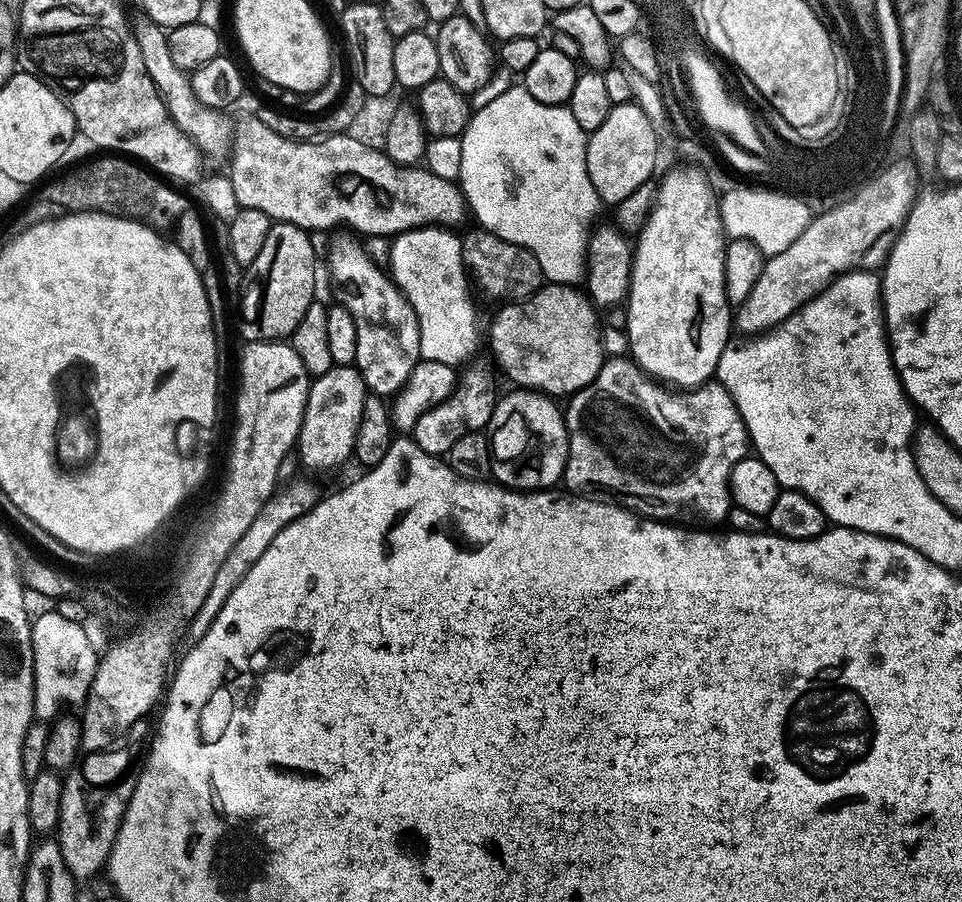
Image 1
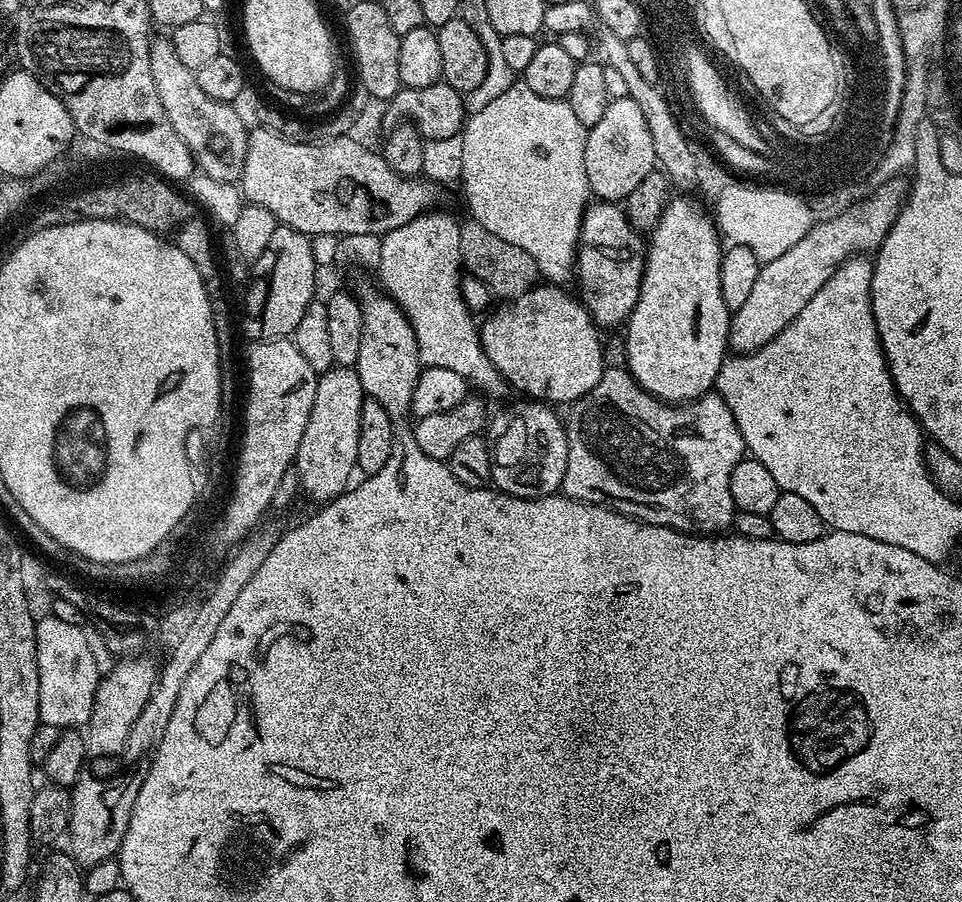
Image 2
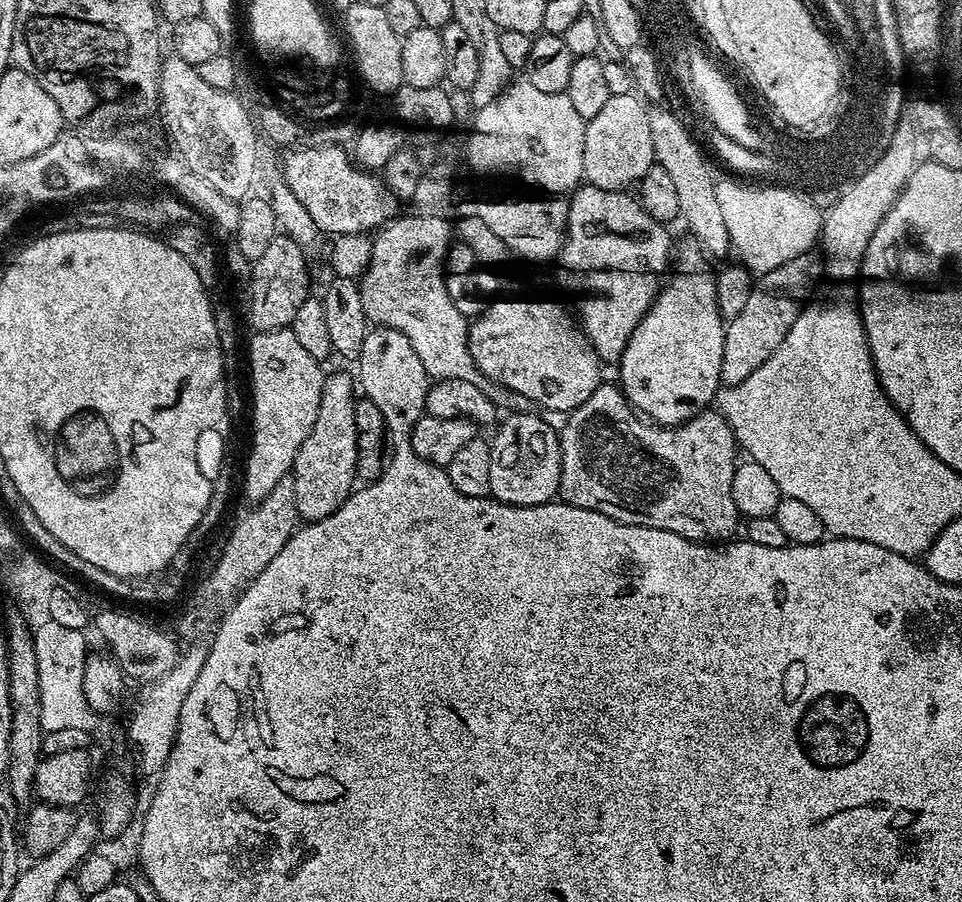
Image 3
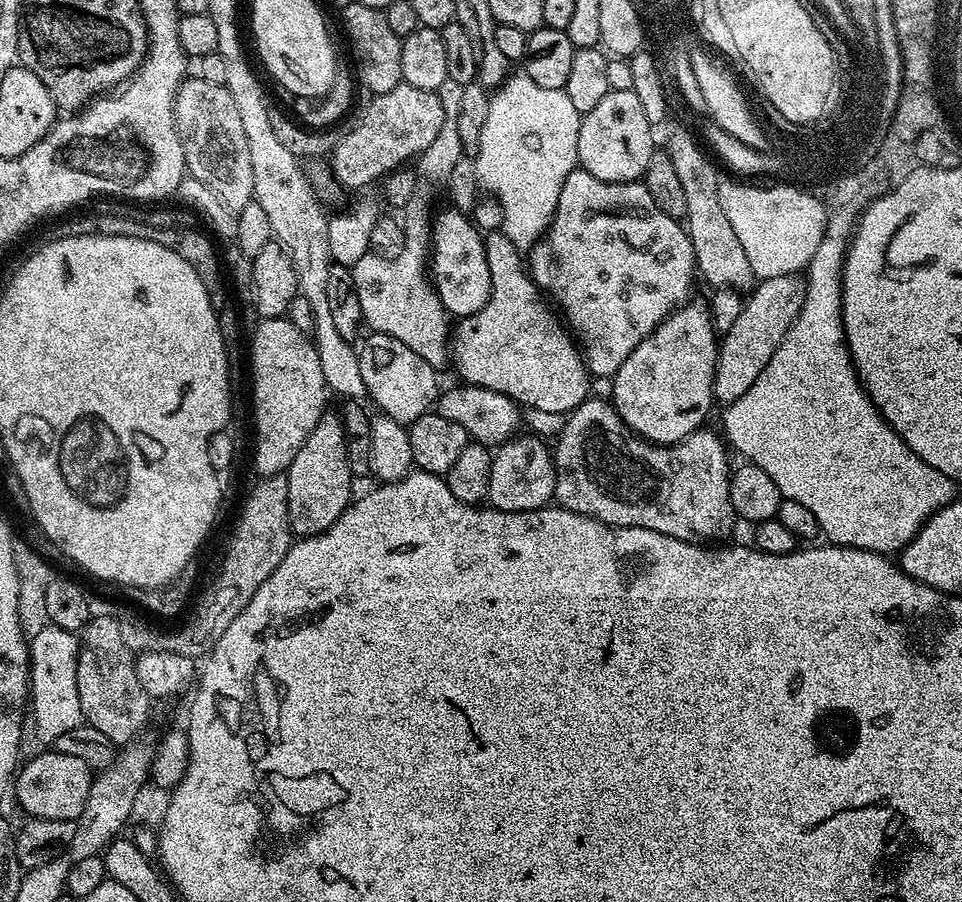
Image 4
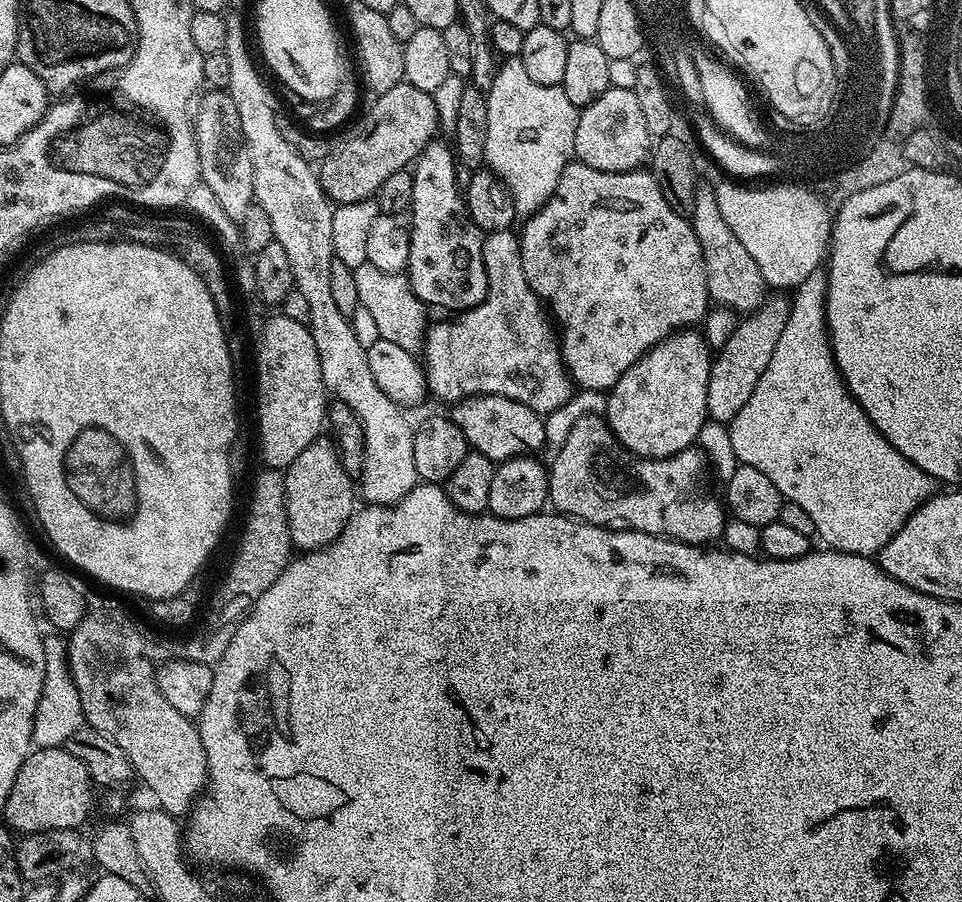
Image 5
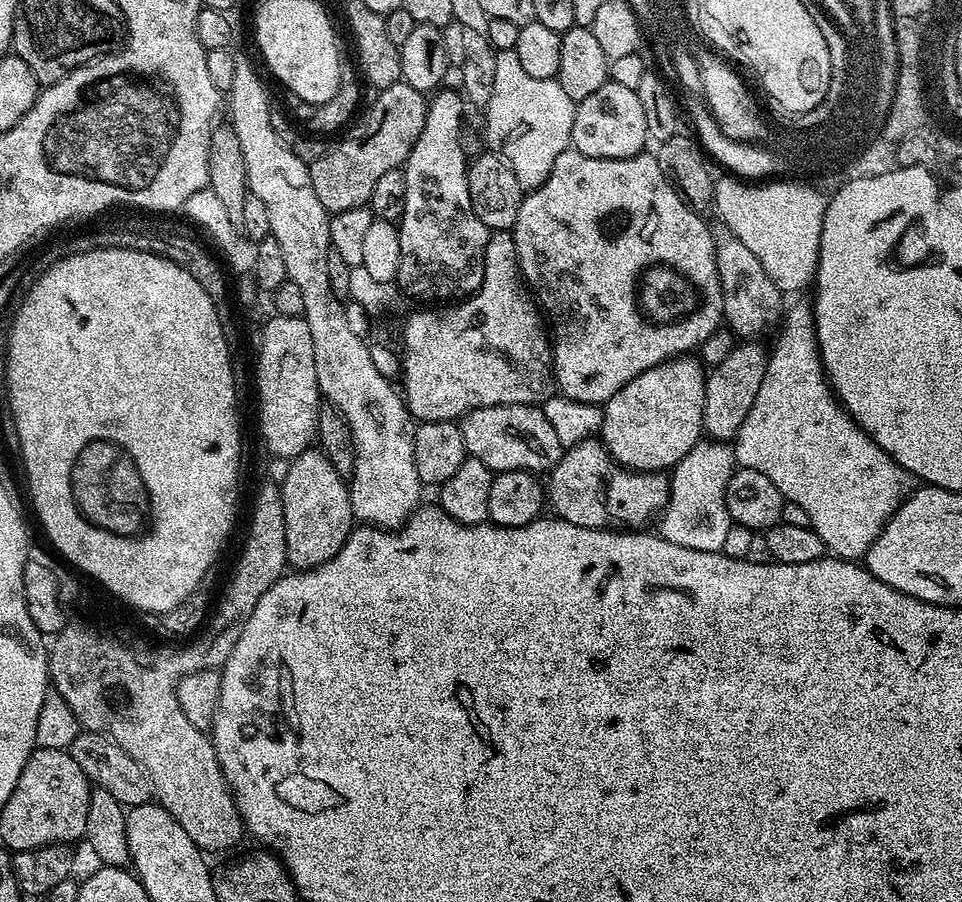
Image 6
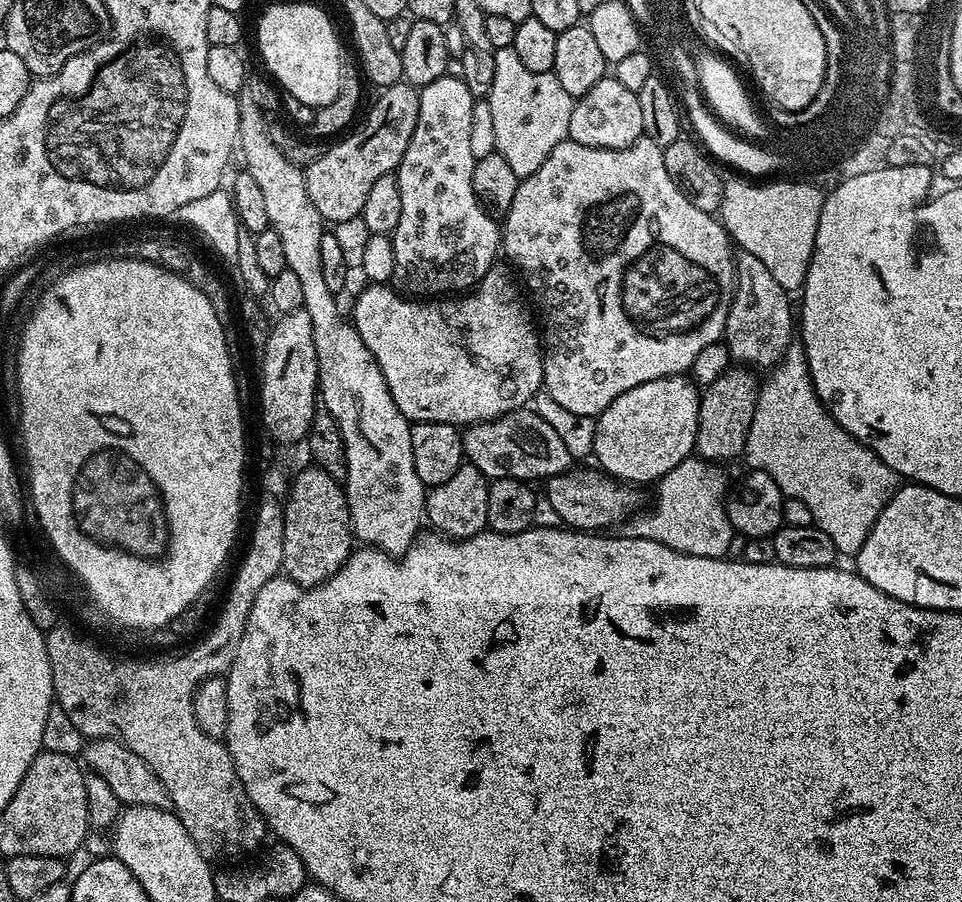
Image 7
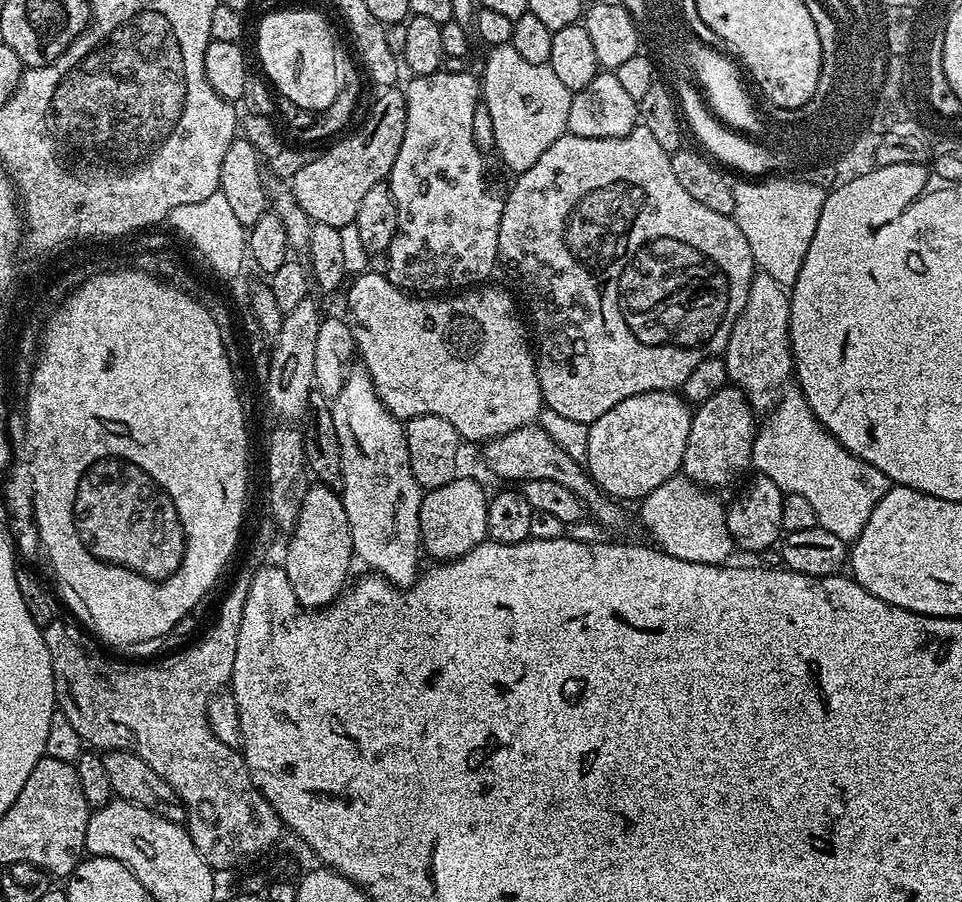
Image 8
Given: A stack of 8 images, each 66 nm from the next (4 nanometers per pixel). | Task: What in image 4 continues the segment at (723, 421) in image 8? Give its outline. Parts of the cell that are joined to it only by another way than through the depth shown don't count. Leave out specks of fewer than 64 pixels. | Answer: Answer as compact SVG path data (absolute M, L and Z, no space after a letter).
M803 275L783 276L782 278L766 278L759 281L751 289L750 295L742 306L742 314L730 326L730 330L723 333L716 353L716 369L714 370L714 382L710 386L710 392L721 405L727 406L734 403L754 382L758 374L766 370L766 362L774 358L774 350L782 342L786 330L798 318L802 310L802 302L806 298L804 289L806 280Z

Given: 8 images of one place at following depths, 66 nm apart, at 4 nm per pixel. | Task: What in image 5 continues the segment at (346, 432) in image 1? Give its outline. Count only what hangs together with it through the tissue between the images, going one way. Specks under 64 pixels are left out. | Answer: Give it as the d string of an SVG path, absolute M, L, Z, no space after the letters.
M321 438L306 446L284 472L284 505L293 549L301 553L317 552L334 542L348 525L357 507L356 500L353 477L342 470L340 455L331 439Z

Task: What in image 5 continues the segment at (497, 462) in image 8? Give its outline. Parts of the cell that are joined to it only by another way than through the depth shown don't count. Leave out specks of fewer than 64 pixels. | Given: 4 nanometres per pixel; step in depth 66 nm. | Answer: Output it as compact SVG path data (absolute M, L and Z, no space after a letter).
M467 396L465 400L457 400L451 405L450 419L462 430L471 451L486 454L494 462L536 454L545 447L545 417L505 396Z

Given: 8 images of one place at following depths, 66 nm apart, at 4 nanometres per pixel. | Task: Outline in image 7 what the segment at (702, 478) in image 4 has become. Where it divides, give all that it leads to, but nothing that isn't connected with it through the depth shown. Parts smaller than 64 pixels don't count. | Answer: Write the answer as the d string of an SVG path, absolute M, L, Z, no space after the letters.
M569 470L560 476L550 476L546 481L548 487L548 504L561 525L572 530L595 533L620 525L637 511L636 503L640 496L635 487L621 481L613 480L603 471L576 472Z

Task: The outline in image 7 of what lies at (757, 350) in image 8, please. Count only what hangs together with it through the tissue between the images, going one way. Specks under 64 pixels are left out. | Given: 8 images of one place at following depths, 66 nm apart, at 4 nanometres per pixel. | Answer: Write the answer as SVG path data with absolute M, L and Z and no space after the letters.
M741 251L736 256L736 289L722 340L737 365L771 370L784 357L784 351L794 340L794 304L788 300L791 300L789 293L778 286L770 270L754 254Z

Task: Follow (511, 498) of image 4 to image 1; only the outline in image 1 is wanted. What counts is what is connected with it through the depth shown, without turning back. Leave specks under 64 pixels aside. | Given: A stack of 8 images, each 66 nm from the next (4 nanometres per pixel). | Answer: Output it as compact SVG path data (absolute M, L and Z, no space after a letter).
M512 390L509 396L501 395L496 401L490 425L492 446L492 476L495 483L503 484L518 492L538 492L552 490L561 483L564 467L568 461L568 426L565 413L555 399L543 392Z

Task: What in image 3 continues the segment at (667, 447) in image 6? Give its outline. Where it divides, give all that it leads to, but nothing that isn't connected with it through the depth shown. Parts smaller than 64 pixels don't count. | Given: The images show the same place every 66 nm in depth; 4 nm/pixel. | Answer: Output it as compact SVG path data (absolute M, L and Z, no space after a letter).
M687 243L675 249L674 271L634 334L630 334L630 342L618 361L618 384L624 397L641 416L665 426L685 424L705 411L700 380L719 381L724 361L726 321L718 310L716 277L713 269L708 269L710 260L700 245Z

